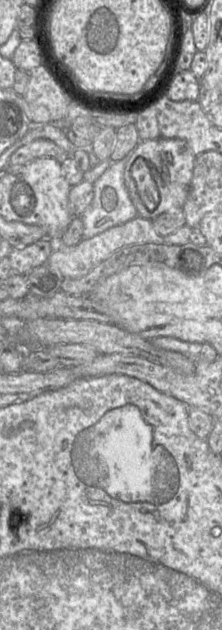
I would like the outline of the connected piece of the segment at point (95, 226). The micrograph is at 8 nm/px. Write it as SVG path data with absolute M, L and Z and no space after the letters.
M129 155L115 161L93 183L93 199L81 214L82 239L123 224L138 216L124 182L124 168Z

